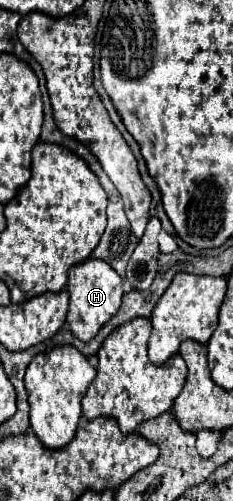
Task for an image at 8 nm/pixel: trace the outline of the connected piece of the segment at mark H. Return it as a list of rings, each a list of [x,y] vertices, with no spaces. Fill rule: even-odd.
[[[88,259],[84,263],[74,265],[68,273],[66,291],[70,293],[70,309],[68,309],[66,323],[70,325],[70,331],[74,333],[74,337],[78,337],[80,341],[90,341],[96,337],[100,327],[110,317],[116,315],[124,295],[122,277],[114,273],[114,269],[106,265],[106,261],[98,261],[98,259]]]

